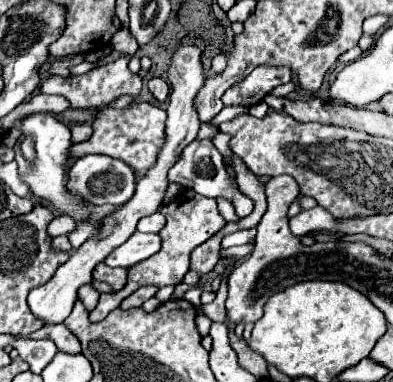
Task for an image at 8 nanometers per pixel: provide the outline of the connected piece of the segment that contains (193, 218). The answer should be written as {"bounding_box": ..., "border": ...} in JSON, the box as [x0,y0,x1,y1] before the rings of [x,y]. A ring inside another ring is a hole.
{"bounding_box":[90,190,226,322],"border":[[[184,190],[176,200],[172,200],[170,204],[164,204],[160,208],[160,212],[168,220],[168,224],[160,230],[160,236],[162,236],[162,248],[160,248],[160,252],[156,252],[152,258],[148,258],[144,262],[138,262],[136,266],[128,268],[128,284],[126,284],[124,290],[100,296],[98,306],[90,312],[90,320],[92,322],[100,322],[106,314],[110,314],[112,310],[116,310],[120,306],[120,302],[124,298],[128,298],[140,286],[154,284],[154,286],[162,288],[162,286],[168,286],[168,284],[172,284],[172,286],[180,284],[182,278],[184,278],[184,274],[190,268],[190,254],[192,254],[192,250],[196,246],[200,246],[204,240],[212,238],[220,228],[226,226],[226,220],[218,212],[216,200],[204,198],[204,196],[196,194],[196,192],[186,192]]]}

